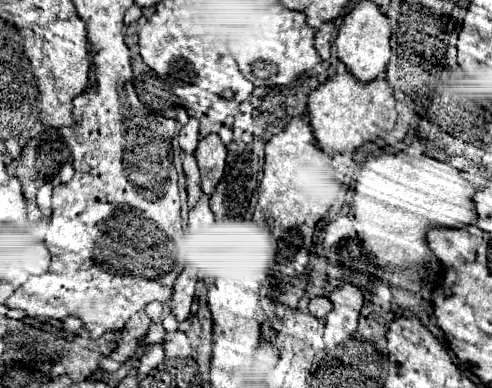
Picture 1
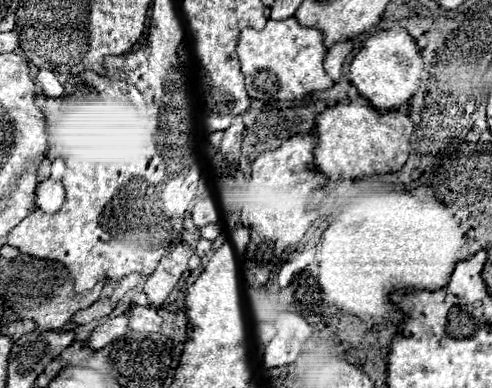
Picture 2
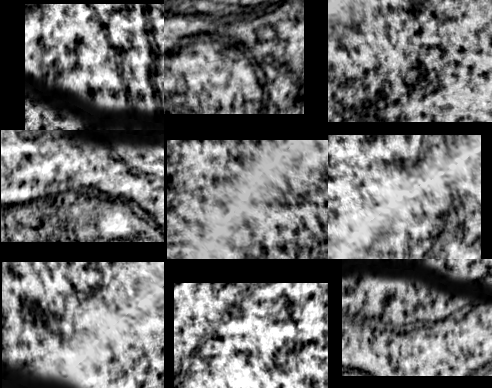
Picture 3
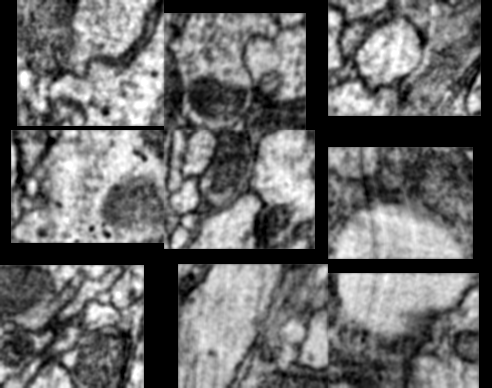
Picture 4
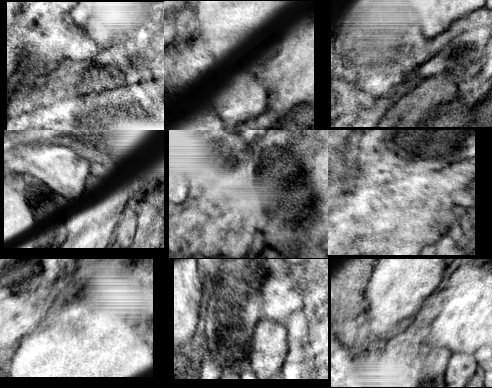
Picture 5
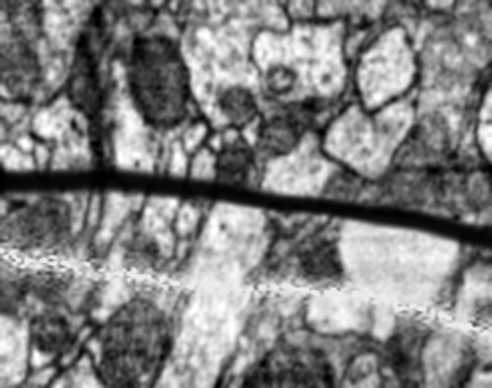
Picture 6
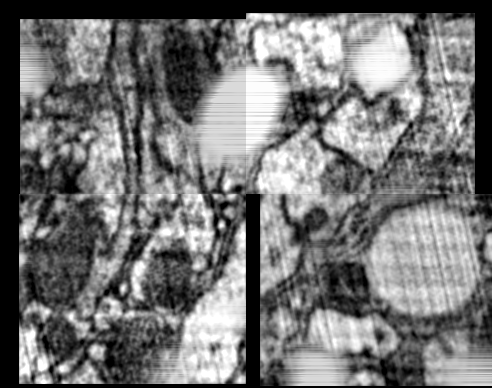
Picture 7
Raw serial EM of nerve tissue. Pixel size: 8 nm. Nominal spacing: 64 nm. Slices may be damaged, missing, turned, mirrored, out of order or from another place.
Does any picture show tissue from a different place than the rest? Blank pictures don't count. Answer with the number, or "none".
3

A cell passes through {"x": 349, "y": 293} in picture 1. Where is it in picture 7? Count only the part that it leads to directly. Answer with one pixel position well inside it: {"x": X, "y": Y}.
{"x": 337, "y": 334}

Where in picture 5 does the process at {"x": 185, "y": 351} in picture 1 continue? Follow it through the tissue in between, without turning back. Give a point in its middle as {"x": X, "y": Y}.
{"x": 377, "y": 79}

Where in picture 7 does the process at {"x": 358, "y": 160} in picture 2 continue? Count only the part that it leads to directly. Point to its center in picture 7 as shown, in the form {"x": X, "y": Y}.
{"x": 368, "y": 133}

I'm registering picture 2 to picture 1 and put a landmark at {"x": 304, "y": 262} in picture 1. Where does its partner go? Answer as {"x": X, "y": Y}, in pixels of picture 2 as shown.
{"x": 266, "y": 281}

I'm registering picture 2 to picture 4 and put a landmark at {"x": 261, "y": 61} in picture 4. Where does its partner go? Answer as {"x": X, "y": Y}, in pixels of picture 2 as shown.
{"x": 254, "y": 53}

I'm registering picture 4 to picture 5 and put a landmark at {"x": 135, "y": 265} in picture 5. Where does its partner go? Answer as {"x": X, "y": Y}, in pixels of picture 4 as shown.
{"x": 363, "y": 375}

